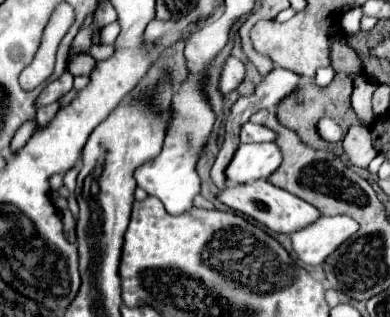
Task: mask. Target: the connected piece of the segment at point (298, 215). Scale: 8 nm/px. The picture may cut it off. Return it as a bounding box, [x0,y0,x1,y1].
[220,180,320,234]

